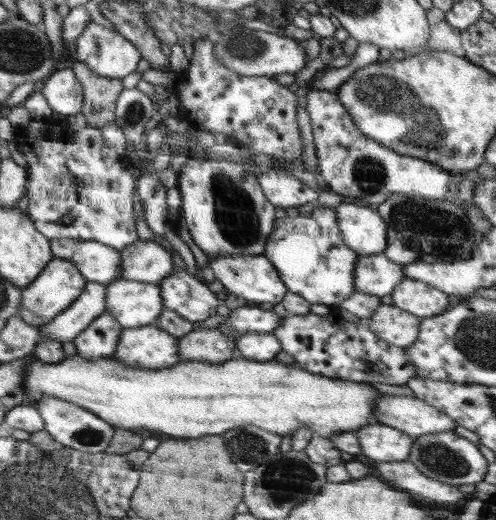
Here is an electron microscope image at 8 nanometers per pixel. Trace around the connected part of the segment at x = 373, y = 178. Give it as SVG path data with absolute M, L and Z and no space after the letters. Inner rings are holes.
M312 88L303 98L303 103L313 130L320 175L334 193L364 200L366 204L375 207L396 193L440 199L440 196L448 192L448 172L424 159L398 154L362 134L339 102L338 94Z

